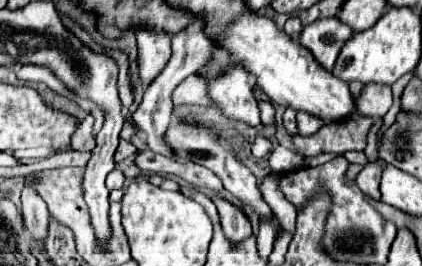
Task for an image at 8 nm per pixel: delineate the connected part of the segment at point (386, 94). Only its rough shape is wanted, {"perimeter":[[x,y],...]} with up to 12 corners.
{"perimeter":[[364,86],[356,112],[382,118],[394,104],[390,86]]}

